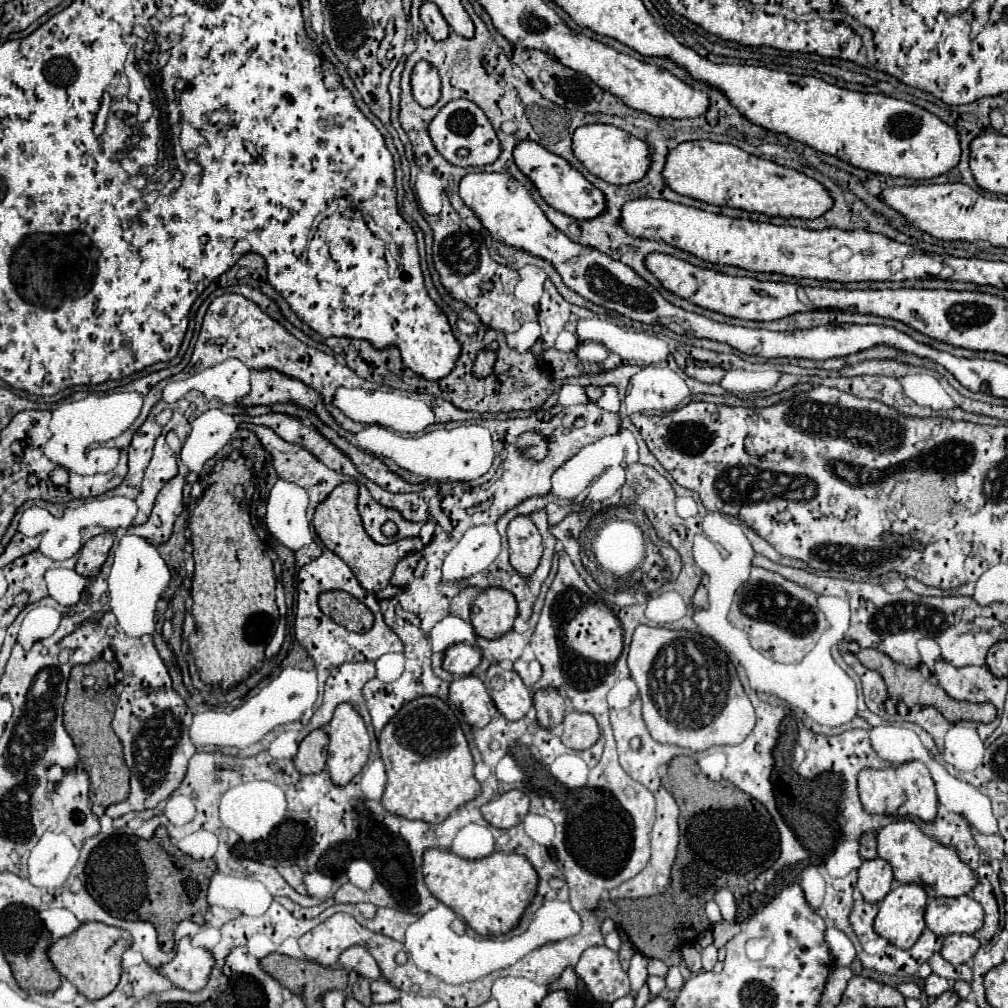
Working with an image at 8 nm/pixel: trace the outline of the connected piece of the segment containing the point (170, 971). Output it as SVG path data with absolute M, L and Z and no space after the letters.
M183 938L175 948L175 958L167 964L161 964L157 972L171 980L177 988L195 992L207 984L213 964L215 960L205 948L193 948L189 938Z

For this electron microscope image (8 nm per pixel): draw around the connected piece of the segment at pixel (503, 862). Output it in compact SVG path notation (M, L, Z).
M429 848L423 856L423 876L429 892L481 936L497 936L515 928L537 888L537 872L527 858L505 852L493 852L479 860L465 860L449 850Z

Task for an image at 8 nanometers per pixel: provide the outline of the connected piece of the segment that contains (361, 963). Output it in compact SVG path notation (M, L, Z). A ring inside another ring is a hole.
M351 946L351 948L347 948L339 956L339 962L345 968L353 968L357 974L361 974L367 980L379 980L379 976L381 976L381 970L379 970L375 958L363 946Z

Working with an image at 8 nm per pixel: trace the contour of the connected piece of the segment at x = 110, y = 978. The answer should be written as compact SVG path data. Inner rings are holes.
M85 922L73 934L59 938L51 944L47 956L57 972L69 980L79 994L89 1000L99 1000L113 992L121 974L121 954L131 946L131 934L103 922Z

